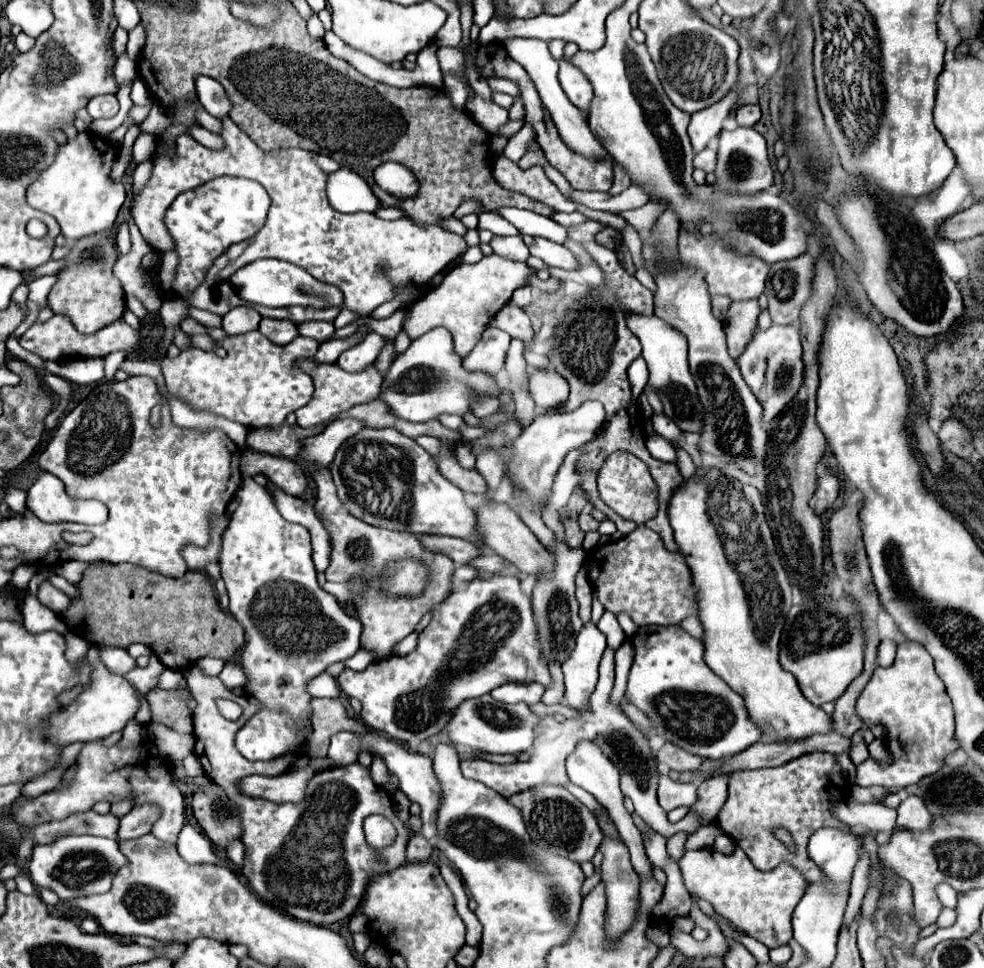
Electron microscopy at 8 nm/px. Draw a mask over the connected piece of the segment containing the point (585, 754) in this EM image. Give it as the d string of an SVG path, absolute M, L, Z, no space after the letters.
M583 740L583 742L577 744L577 748L567 758L567 774L569 774L573 784L577 784L583 790L587 790L589 794L593 794L607 808L611 820L615 822L615 826L619 830L619 836L623 838L623 842L627 844L627 848L631 852L631 862L633 862L635 872L645 876L645 878L653 876L653 864L647 860L647 854L645 854L645 848L643 848L643 840L641 840L641 832L633 824L629 812L623 806L623 792L619 788L619 768L615 764L611 764L611 760L603 754L603 750L597 744Z

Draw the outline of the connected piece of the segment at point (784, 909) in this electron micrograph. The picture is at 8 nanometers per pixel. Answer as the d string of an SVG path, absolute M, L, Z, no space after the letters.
M703 848L685 852L685 856L679 860L679 868L689 894L705 898L715 908L715 912L725 916L735 926L743 928L749 936L767 948L783 946L793 938L791 918L795 906L807 890L807 882L789 864L779 864L771 872L761 872L749 862L747 854L741 848L729 856L713 848Z

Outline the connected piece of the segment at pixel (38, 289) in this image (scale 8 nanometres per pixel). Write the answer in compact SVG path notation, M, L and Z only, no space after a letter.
M57 275L43 276L29 283L28 299L37 303L42 309L48 306L47 296L57 281Z

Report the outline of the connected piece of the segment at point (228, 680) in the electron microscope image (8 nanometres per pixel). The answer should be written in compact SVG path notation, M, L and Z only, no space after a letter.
M235 662L231 664L225 664L225 668L221 670L219 674L221 682L227 686L227 688L237 688L237 686L243 686L245 684L245 674L243 674L243 668Z

